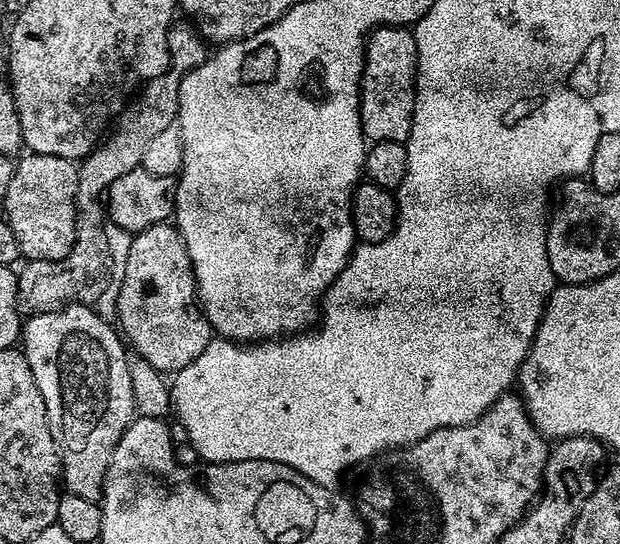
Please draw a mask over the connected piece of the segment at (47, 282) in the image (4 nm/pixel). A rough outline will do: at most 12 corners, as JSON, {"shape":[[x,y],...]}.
{"shape":[[187,19],[144,82],[79,165],[75,242],[18,270],[28,314],[109,289],[104,198],[176,124],[180,83],[209,55]]}

